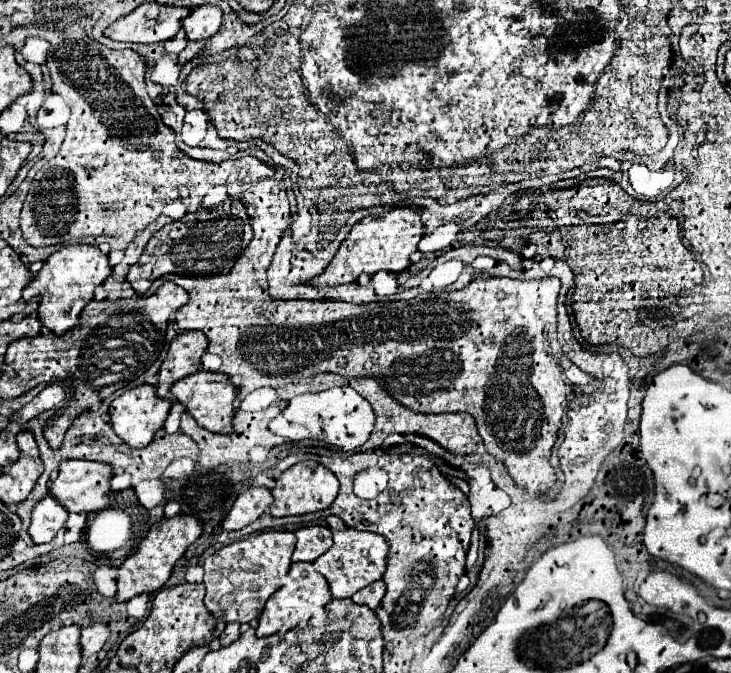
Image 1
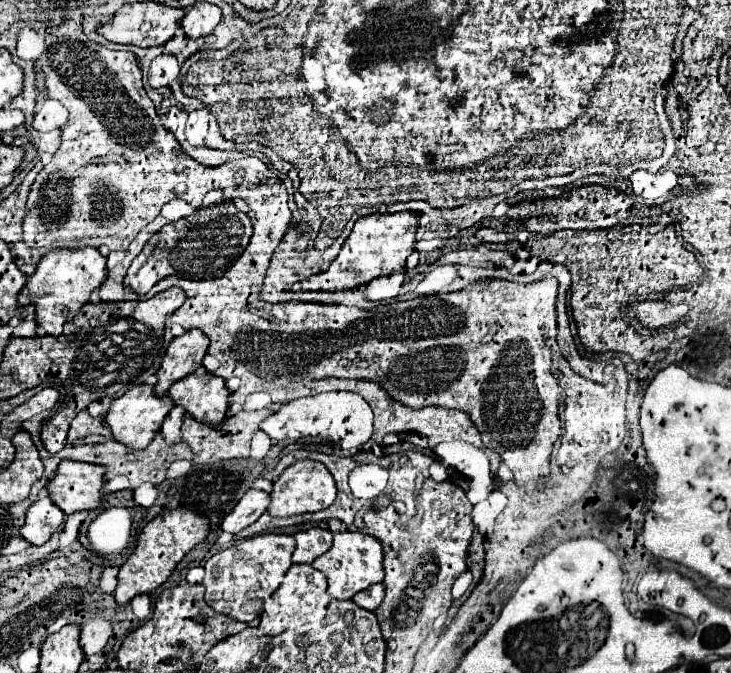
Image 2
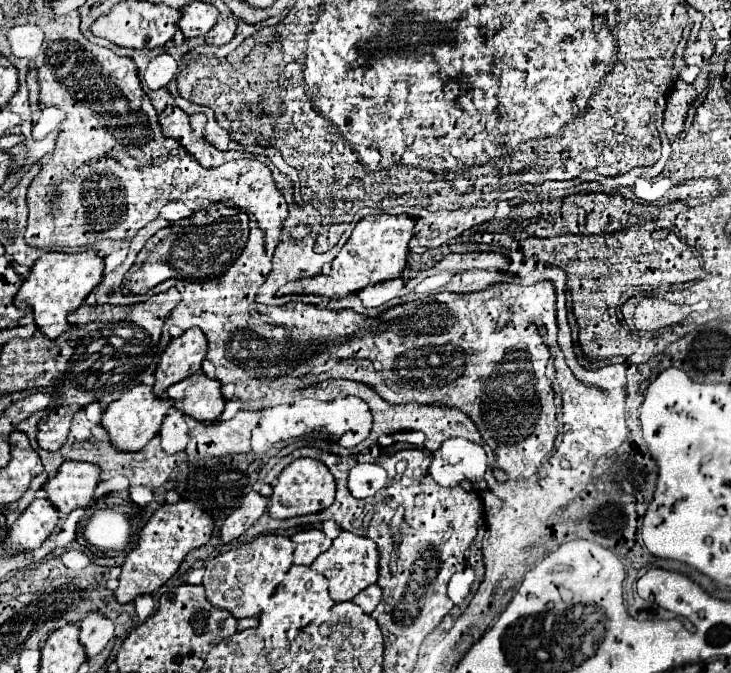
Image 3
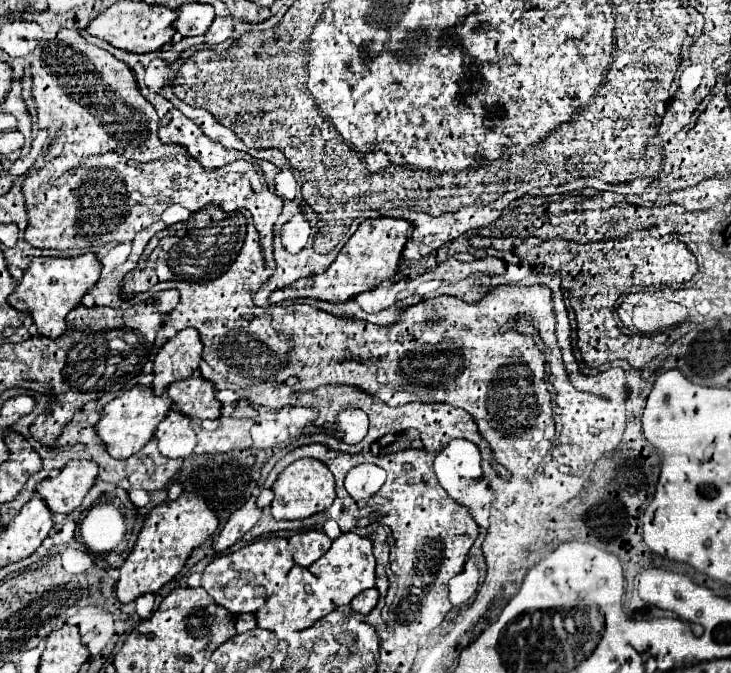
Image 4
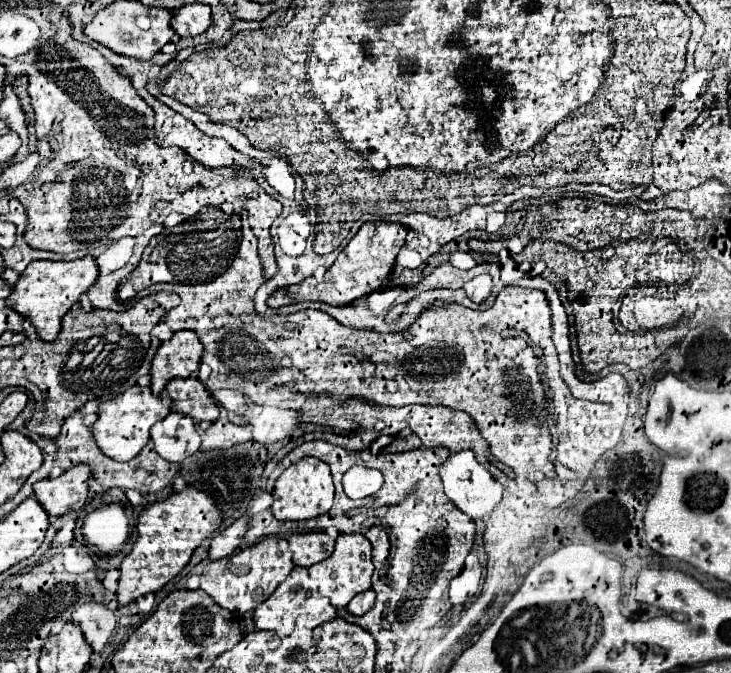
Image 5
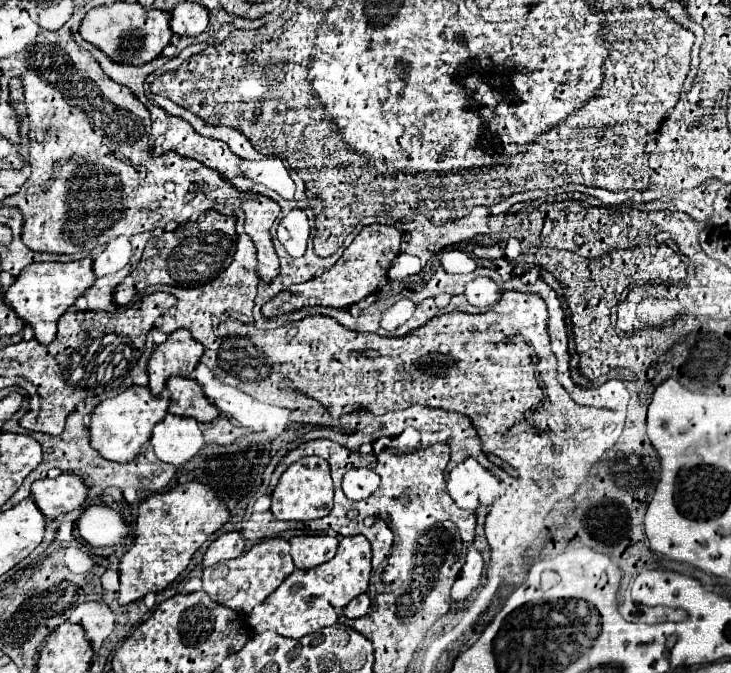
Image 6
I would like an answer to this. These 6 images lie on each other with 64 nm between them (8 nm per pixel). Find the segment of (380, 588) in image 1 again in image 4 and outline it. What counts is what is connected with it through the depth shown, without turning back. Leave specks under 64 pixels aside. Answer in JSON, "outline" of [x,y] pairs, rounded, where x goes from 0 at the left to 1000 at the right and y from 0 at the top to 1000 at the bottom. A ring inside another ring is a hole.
{"outline":[[[506,874],[506,877],[498,877],[492,880],[492,886],[487,886],[482,895],[479,895],[479,903],[487,906],[490,912],[506,912],[512,906],[512,900],[517,897],[517,877],[514,874]]]}

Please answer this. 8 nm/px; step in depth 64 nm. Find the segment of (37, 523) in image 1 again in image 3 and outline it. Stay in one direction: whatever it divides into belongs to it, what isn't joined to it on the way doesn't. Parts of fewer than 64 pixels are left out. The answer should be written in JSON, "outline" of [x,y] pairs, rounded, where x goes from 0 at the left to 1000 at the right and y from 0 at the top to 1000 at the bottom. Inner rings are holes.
{"outline":[[[47,743],[22,773],[22,779],[14,788],[11,802],[5,805],[5,814],[14,817],[47,817],[57,811],[57,805],[71,793],[71,788],[79,779],[79,758],[63,743]]]}

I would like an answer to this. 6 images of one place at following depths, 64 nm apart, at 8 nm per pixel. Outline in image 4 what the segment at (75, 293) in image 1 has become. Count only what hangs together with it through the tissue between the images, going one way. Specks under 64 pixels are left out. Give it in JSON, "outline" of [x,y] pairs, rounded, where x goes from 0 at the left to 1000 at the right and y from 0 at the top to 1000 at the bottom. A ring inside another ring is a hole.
{"outline":[[[120,374],[104,383],[49,383],[33,404],[33,413],[22,425],[19,437],[11,443],[11,449],[22,461],[36,461],[44,467],[44,475],[55,493],[55,499],[79,502],[90,493],[90,467],[104,458],[112,446],[112,440],[134,419],[140,404],[140,392],[134,389],[131,377]]]}

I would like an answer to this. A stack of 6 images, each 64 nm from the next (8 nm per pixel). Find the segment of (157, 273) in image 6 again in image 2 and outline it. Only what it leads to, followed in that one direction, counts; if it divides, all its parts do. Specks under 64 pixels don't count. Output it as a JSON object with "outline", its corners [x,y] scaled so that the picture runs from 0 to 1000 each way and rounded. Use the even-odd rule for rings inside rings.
{"outline":[[[317,300],[271,309],[263,321],[249,324],[244,330],[233,330],[219,345],[213,345],[202,357],[192,380],[186,380],[186,386],[175,398],[170,419],[186,437],[200,437],[216,416],[235,407],[257,416],[282,416],[293,413],[295,407],[304,410],[337,371],[342,351],[345,351],[342,324],[334,315],[328,315]]]}

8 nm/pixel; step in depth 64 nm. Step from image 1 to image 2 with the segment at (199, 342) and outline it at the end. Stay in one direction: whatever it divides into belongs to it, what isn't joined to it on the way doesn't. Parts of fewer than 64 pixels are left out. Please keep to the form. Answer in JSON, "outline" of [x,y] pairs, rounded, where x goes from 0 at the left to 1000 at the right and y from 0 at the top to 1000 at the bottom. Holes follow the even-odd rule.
{"outline":[[[257,490],[252,499],[238,502],[227,520],[219,550],[213,553],[216,559],[216,571],[211,574],[213,585],[227,588],[230,577],[241,565],[268,553],[276,544],[276,532],[285,520],[285,511],[287,505],[276,490]]]}

